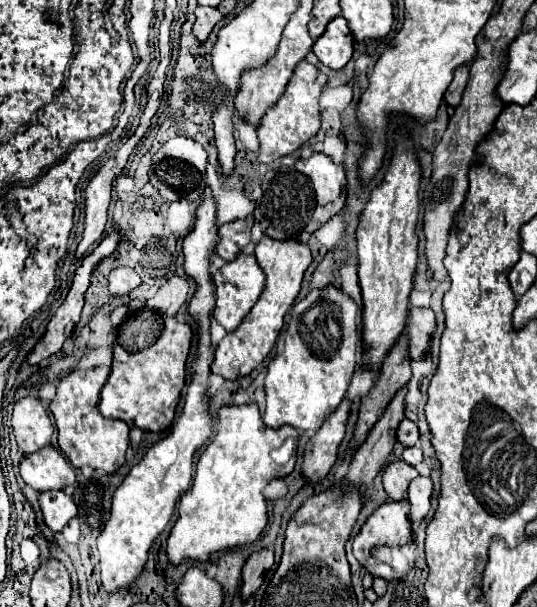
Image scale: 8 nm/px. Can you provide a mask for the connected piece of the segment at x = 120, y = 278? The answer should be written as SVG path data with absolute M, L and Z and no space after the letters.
M119 266L109 274L109 292L111 292L111 296L131 294L135 288L139 288L139 284L141 284L141 278L131 268Z

